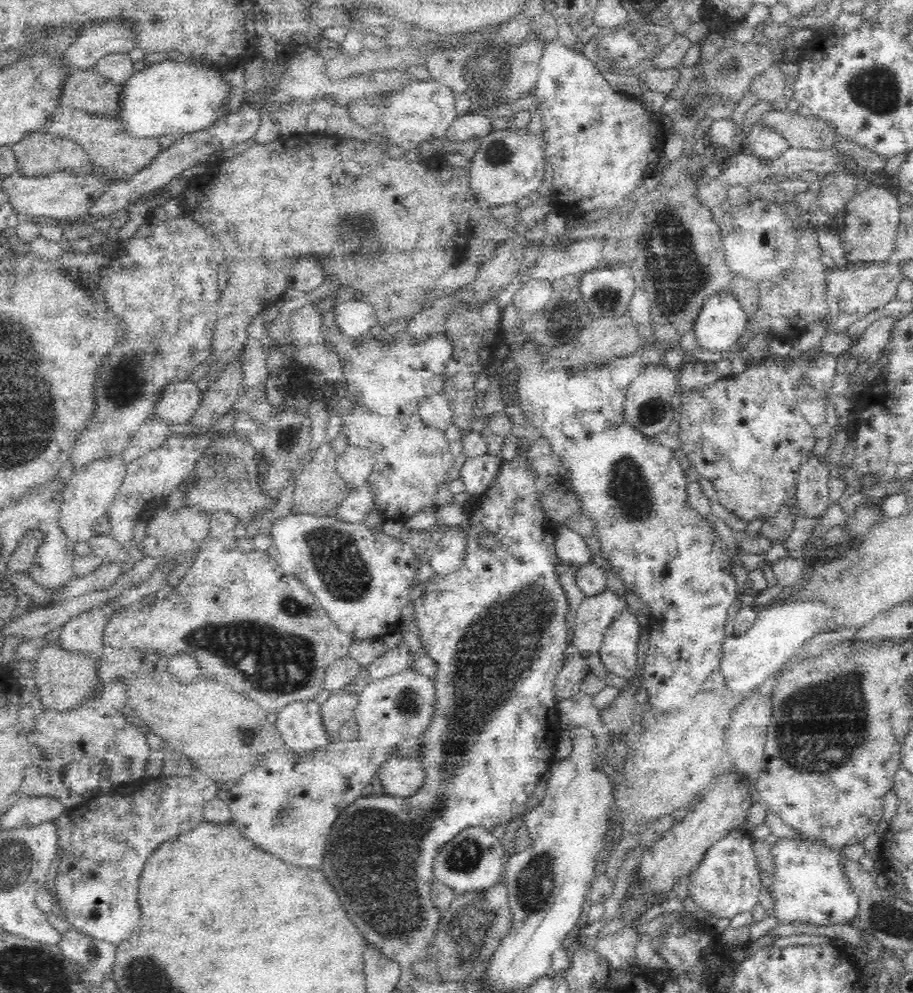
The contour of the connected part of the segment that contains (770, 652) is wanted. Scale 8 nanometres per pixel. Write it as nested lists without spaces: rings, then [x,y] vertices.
[[[773,601],[757,614],[754,624],[744,634],[733,634],[723,642],[723,652],[719,670],[724,675],[726,686],[733,692],[748,692],[754,686],[760,686],[766,678],[770,678],[778,668],[788,662],[788,658],[800,650],[816,632],[820,632],[822,624],[830,618],[832,608],[828,604],[780,604]]]

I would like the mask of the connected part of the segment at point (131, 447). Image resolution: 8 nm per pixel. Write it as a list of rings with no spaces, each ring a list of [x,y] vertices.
[[[153,417],[148,418],[147,421],[131,435],[130,442],[121,456],[124,465],[127,466],[128,463],[144,457],[144,454],[148,454],[150,450],[162,446],[171,434],[168,425],[164,423],[164,421]]]

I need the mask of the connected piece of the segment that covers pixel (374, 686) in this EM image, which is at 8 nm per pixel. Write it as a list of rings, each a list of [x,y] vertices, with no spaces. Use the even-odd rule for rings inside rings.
[[[412,668],[405,669],[403,672],[388,677],[382,677],[381,680],[371,681],[360,693],[360,698],[357,707],[355,708],[354,718],[359,727],[357,738],[353,741],[337,740],[336,743],[332,744],[330,747],[319,748],[316,751],[312,751],[311,754],[304,756],[296,754],[290,748],[278,749],[264,755],[260,764],[255,769],[243,774],[238,783],[227,789],[230,793],[226,800],[229,809],[231,810],[230,822],[234,823],[245,837],[250,838],[250,840],[257,846],[260,846],[262,850],[277,856],[280,860],[288,862],[288,864],[306,866],[306,868],[318,868],[318,866],[322,866],[322,862],[324,862],[324,854],[326,854],[328,836],[330,836],[331,828],[339,814],[348,805],[356,802],[356,800],[359,800],[359,798],[362,797],[362,790],[364,790],[368,783],[372,782],[372,778],[374,778],[374,775],[378,772],[378,768],[380,768],[386,760],[391,758],[391,754],[394,751],[394,746],[396,746],[396,744],[404,744],[404,742],[410,740],[410,738],[414,740],[414,738],[420,739],[424,736],[428,728],[432,726],[432,718],[436,716],[436,696],[438,696],[438,693],[436,693],[436,678],[428,677],[424,675],[424,673],[420,673],[419,670],[414,670]]]

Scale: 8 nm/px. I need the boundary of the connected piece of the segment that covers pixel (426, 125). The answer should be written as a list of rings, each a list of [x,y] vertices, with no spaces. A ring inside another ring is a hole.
[[[414,79],[403,91],[392,93],[385,99],[356,99],[349,105],[352,118],[366,131],[382,135],[389,142],[398,145],[405,152],[416,149],[422,142],[440,139],[458,118],[454,97],[456,93],[438,81]]]

